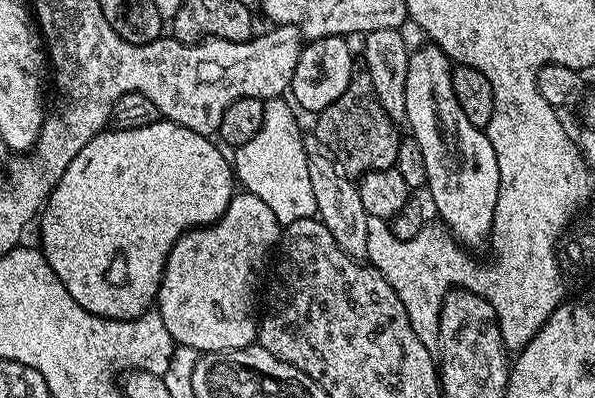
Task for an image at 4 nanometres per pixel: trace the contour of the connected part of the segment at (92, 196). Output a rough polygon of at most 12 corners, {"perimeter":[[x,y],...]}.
{"perimeter":[[160,119],[107,128],[40,213],[94,317],[151,312],[172,247],[219,221],[231,162]]}

